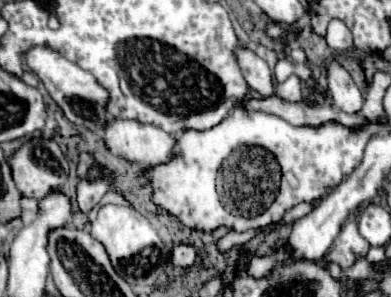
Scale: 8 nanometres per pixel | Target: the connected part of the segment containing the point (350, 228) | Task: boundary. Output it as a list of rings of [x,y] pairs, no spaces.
[[[348,220],[338,238],[334,240],[334,246],[332,250],[322,258],[324,264],[330,264],[330,262],[336,262],[340,268],[350,268],[356,260],[360,258],[366,258],[370,250],[370,244],[366,244],[366,240],[362,240],[360,232],[358,232],[358,224],[356,220]]]

